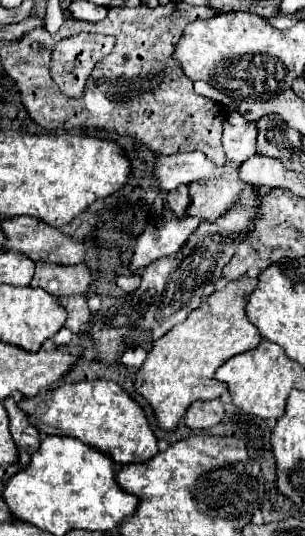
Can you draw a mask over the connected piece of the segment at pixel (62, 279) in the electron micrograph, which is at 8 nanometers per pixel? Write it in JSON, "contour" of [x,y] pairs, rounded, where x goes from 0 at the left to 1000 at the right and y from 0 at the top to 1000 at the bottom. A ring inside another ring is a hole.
{"contour":[[[118,494],[111,521],[98,535],[138,535],[177,554],[223,554],[223,550],[269,550],[282,547],[302,524],[302,506],[275,494]]]}

